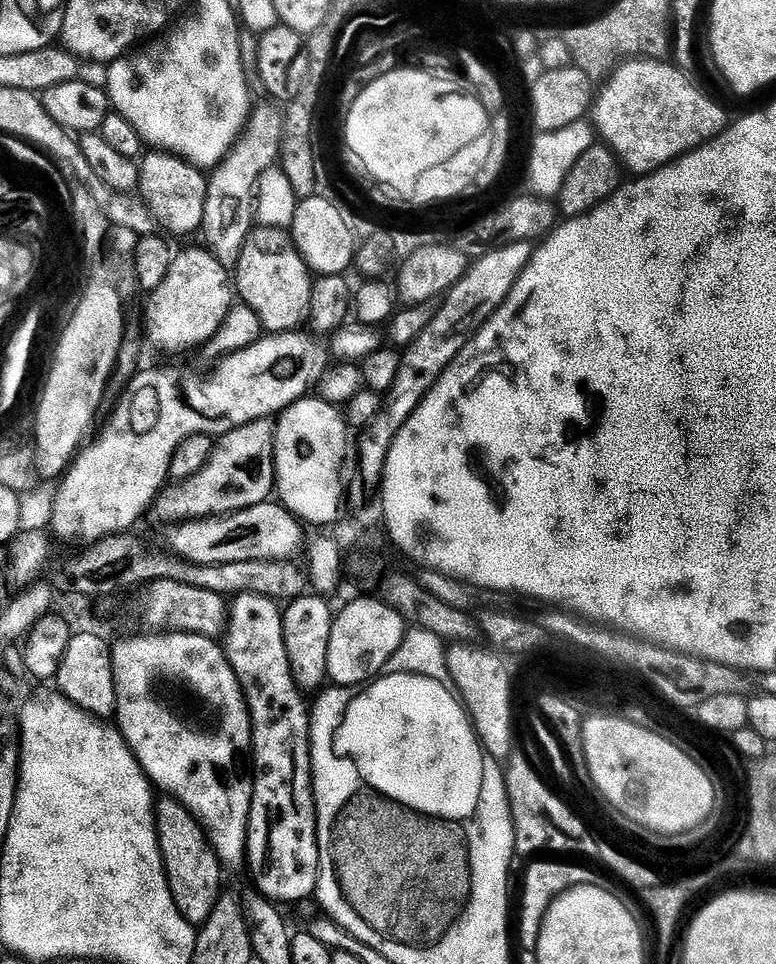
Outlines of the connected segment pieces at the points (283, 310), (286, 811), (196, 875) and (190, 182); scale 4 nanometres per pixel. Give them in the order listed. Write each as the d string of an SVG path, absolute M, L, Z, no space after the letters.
M253 227L248 233L248 240L244 243L242 254L238 258L234 269L234 288L242 299L243 307L254 310L254 314L260 319L260 327L268 334L287 334L297 331L300 323L309 319L312 307L313 273L308 263L300 257L296 245L292 243L291 235L283 228Z
M241 592L240 595L237 595L235 599L231 601L230 611L227 613L226 621L226 631L222 636L222 647L224 650L224 655L228 658L229 666L234 670L236 675L236 680L240 684L240 690L244 693L244 703L248 705L248 717L252 719L252 746L250 749L250 764L256 767L256 772L254 771L254 779L252 781L252 809L248 815L248 851L246 853L246 864L249 864L252 867L252 876L256 879L256 888L261 892L261 897L267 898L272 902L281 902L280 900L285 900L286 903L292 904L295 900L304 900L309 895L310 897L316 891L316 883L318 882L318 874L320 873L320 855L318 854L318 846L316 845L316 798L312 795L312 722L310 719L310 708L306 703L304 705L304 696L305 693L300 689L296 684L296 679L294 674L290 670L290 658L286 654L286 638L284 637L284 613L282 611L281 605L277 601L273 600L268 596L260 596L258 593L254 592Z
M171 798L160 799L157 799L154 804L156 842L158 856L162 864L164 860L163 875L164 872L168 875L166 887L189 926L203 926L210 918L216 900L222 891L220 859L216 857L216 851L212 849L212 843L208 841L204 827L176 800Z
M152 150L149 156L145 155L139 161L140 187L138 195L149 208L161 229L169 228L172 232L192 232L204 223L204 211L206 210L206 194L208 193L208 176L189 160L176 155L171 151Z

